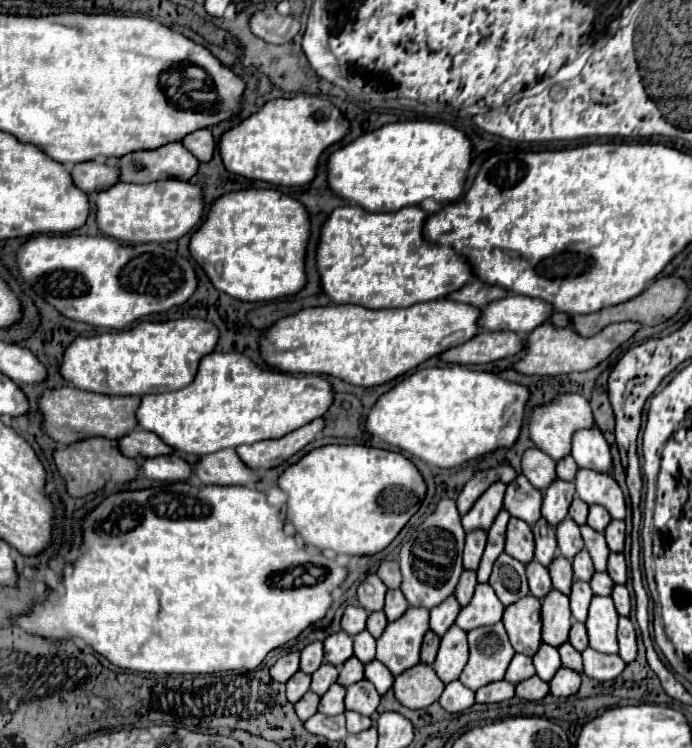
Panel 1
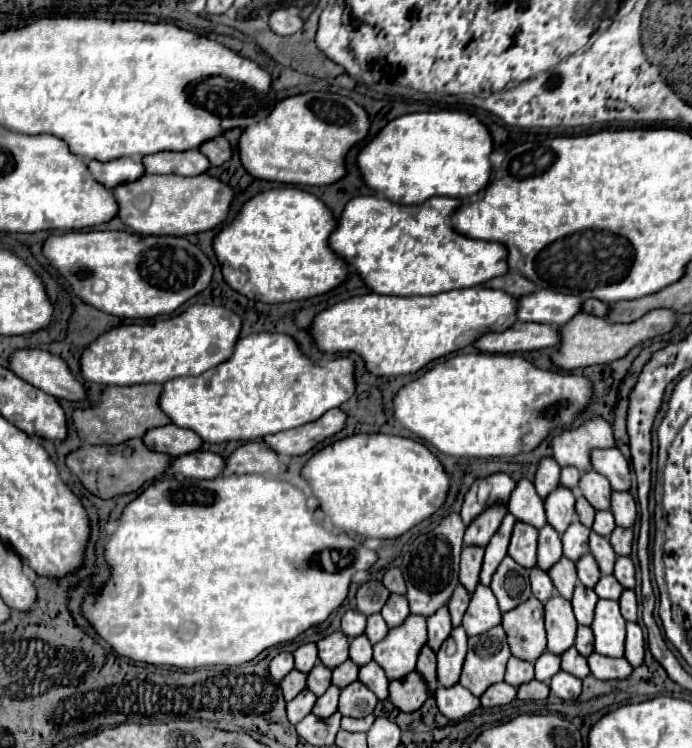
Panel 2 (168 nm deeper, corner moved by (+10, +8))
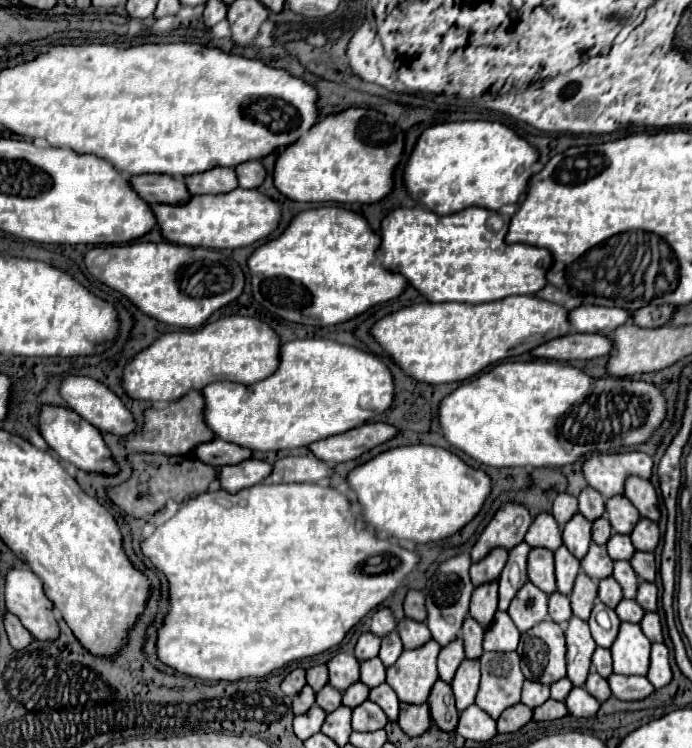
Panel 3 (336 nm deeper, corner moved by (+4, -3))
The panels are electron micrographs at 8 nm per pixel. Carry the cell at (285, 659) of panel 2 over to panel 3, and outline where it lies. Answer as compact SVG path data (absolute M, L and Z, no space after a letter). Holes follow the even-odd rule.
M296 668L296 670L292 670L292 672L284 678L284 682L282 682L282 692L288 694L288 696L296 696L304 686L306 686L306 670Z

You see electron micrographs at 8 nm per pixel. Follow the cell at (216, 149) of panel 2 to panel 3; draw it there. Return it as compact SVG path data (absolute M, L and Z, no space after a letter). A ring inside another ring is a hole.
M254 160L254 162L246 162L246 164L236 166L236 174L238 174L240 188L258 188L266 180L268 170L264 168L262 162Z

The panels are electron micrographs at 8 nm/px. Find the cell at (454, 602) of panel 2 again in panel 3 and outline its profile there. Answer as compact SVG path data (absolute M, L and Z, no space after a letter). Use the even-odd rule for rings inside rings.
M466 618L466 624L462 626L462 640L464 640L464 648L466 648L466 658L468 660L480 660L484 648L482 648L482 640L484 640L484 628L474 622L472 618Z

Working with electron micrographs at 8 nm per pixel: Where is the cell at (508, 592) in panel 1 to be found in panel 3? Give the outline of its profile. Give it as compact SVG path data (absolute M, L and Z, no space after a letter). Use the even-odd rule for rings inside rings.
M526 582L518 596L514 598L514 604L508 608L510 618L518 626L520 632L528 632L548 616L548 596L536 588L532 582Z

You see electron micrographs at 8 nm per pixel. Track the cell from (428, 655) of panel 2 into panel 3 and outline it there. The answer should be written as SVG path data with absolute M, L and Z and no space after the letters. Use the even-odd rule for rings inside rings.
M438 680L438 684L434 684L434 692L430 692L430 714L434 724L442 730L442 732L454 732L456 724L458 724L458 710L454 706L454 694L452 688ZM446 714L452 716L452 720L446 720Z

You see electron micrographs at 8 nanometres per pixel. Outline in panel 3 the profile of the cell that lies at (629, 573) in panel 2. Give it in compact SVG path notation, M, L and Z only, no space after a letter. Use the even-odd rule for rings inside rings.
M640 582L636 602L642 604L646 612L658 612L658 588L650 582Z

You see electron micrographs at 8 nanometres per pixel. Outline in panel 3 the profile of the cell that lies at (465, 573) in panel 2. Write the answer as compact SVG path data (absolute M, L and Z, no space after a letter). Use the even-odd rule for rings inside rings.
M484 584L482 588L476 588L470 602L470 616L478 624L488 628L496 610L498 610L498 584Z

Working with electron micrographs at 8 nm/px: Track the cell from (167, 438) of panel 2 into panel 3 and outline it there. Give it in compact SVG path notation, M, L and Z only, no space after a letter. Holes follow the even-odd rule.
M220 438L200 444L194 450L194 456L206 464L214 464L216 468L220 466L232 466L238 464L242 460L250 460L252 458L252 450L242 448L240 444L230 444L230 442L222 442Z

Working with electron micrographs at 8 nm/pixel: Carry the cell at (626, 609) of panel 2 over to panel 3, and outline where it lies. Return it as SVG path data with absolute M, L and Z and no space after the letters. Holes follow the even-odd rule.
M648 612L642 618L640 628L644 630L644 634L650 638L650 642L664 642L664 634L662 634L662 624L660 624L660 616Z

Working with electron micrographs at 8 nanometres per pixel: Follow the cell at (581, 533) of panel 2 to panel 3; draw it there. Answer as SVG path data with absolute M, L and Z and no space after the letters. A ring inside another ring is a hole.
M590 544L590 552L586 554L586 558L580 562L582 570L592 578L592 580L602 580L606 576L612 576L614 570L614 560L610 560L608 552L604 546L598 544Z

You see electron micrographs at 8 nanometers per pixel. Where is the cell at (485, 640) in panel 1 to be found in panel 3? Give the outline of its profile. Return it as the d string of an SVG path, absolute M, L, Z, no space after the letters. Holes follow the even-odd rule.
M484 652L480 666L482 682L476 696L476 706L498 720L506 708L520 702L524 684L520 658L516 652Z

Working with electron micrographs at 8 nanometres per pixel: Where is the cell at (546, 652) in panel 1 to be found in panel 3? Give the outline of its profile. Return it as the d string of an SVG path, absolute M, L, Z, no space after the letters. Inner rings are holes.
M562 678L562 680L558 680L558 684L550 686L550 690L552 690L552 698L554 700L566 700L566 696L572 690L572 684L570 684L568 678Z

